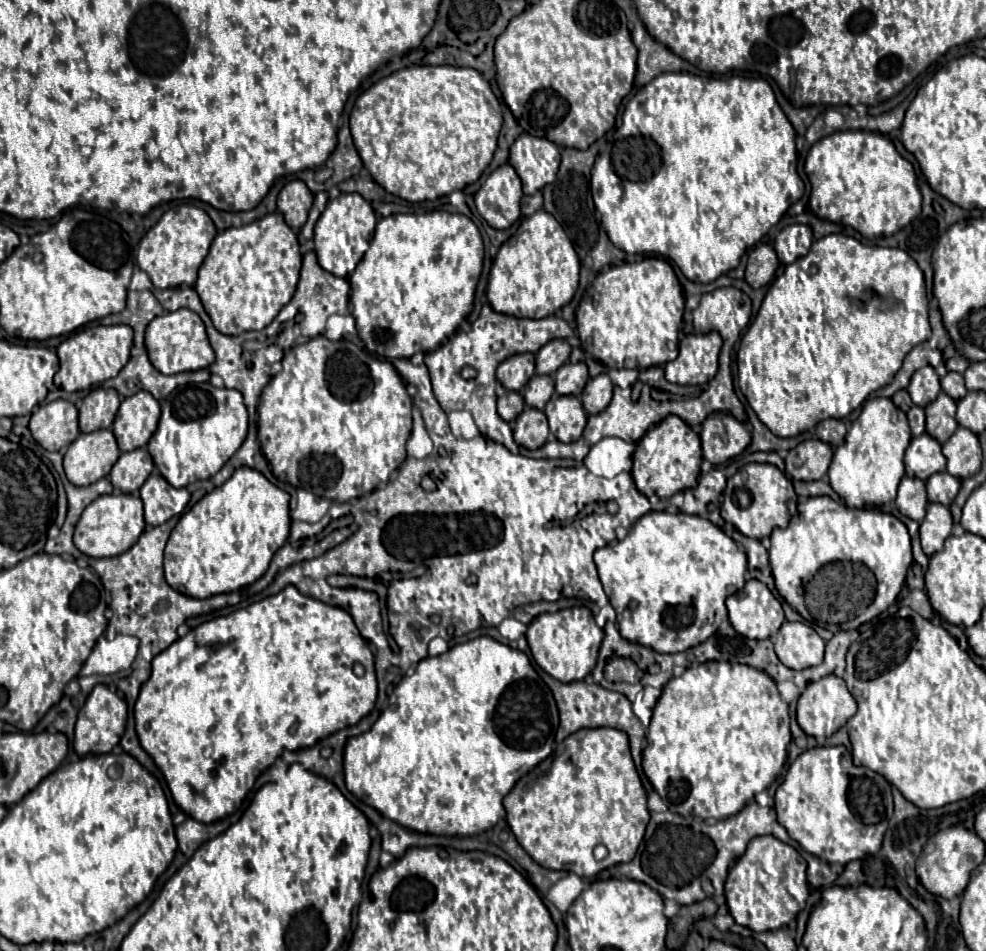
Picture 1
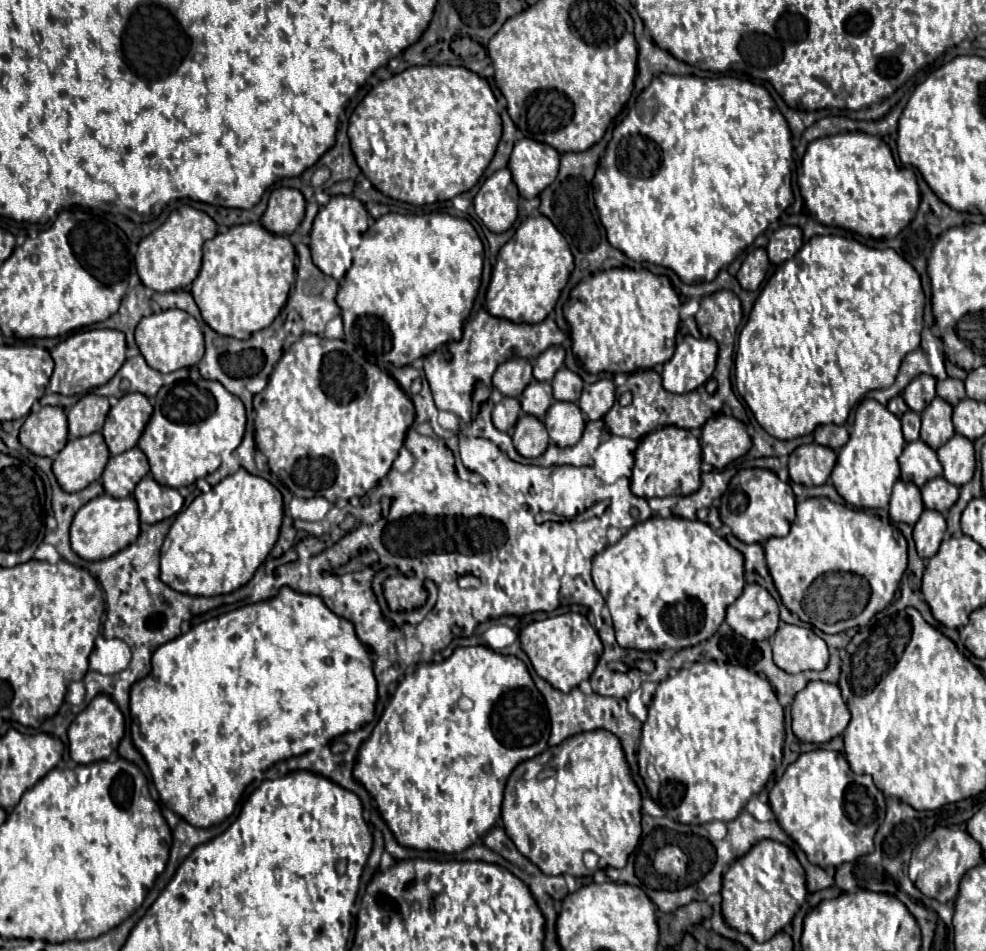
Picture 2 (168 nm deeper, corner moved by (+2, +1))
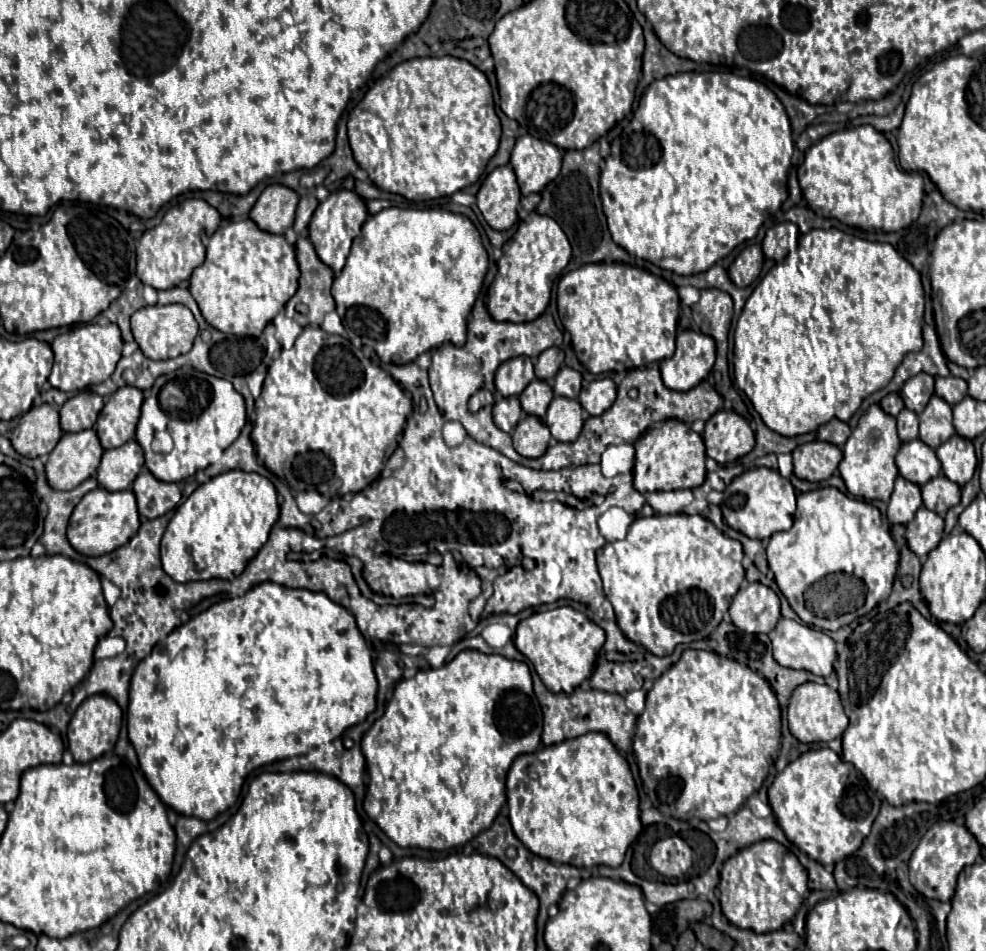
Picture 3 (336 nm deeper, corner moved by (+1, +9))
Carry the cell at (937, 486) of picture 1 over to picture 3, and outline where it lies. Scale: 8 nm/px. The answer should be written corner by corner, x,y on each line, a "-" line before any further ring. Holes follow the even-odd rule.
937,475
921,487
923,505
941,517
945,517
949,507
955,507
961,499
961,487
949,481
945,475

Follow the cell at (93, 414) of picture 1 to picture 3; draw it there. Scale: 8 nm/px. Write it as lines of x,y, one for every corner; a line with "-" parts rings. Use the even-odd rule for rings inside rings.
93,391
77,393
69,401
65,401
65,405
59,411
63,431
75,433
83,429
93,429
103,405
105,405
103,397

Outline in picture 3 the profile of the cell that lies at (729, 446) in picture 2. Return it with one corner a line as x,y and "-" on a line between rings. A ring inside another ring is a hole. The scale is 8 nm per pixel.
717,411
705,425
703,441
707,457
717,463
729,463
753,449
755,433
735,411

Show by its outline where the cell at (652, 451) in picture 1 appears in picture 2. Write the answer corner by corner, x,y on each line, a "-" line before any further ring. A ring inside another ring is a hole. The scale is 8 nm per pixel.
662,427
658,431
648,433
638,443
634,453
634,469
630,487
638,497
668,497
668,495
690,495
700,489
700,465
702,465
702,449
700,441
686,429
680,427

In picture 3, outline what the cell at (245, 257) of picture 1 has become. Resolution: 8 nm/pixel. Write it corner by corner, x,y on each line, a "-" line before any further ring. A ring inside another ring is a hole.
243,219
243,221
231,221
227,227
219,227
211,235
211,239
207,239
205,247
207,257
203,265
197,267
189,279
189,291
197,301
205,321
223,333
259,337
265,325
283,309
283,305
297,291
299,267
293,245
289,245
283,235
265,233
251,219

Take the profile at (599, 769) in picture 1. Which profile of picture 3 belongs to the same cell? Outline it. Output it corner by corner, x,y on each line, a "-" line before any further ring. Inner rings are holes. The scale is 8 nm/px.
585,733
535,753
519,755
507,773
509,821
517,839
539,857
573,867
621,865
629,845
643,830
639,819
639,795
627,761
605,733

